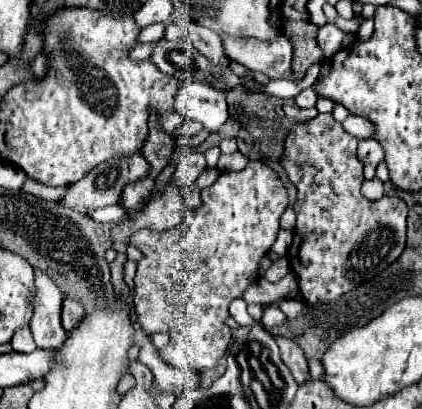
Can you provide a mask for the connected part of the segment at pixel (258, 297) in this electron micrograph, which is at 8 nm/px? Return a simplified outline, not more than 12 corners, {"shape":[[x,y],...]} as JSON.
{"shape":[[288,273],[278,283],[258,279],[242,299],[270,305],[296,293],[298,277]]}

